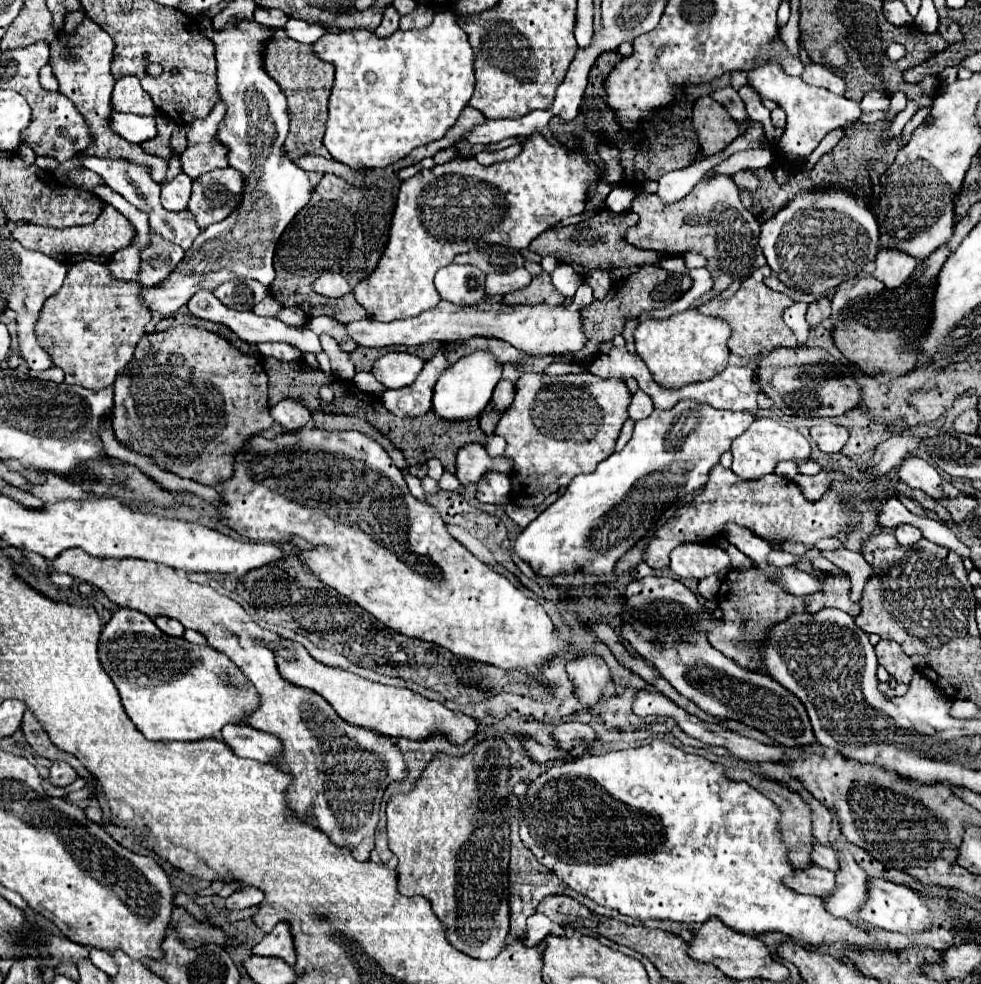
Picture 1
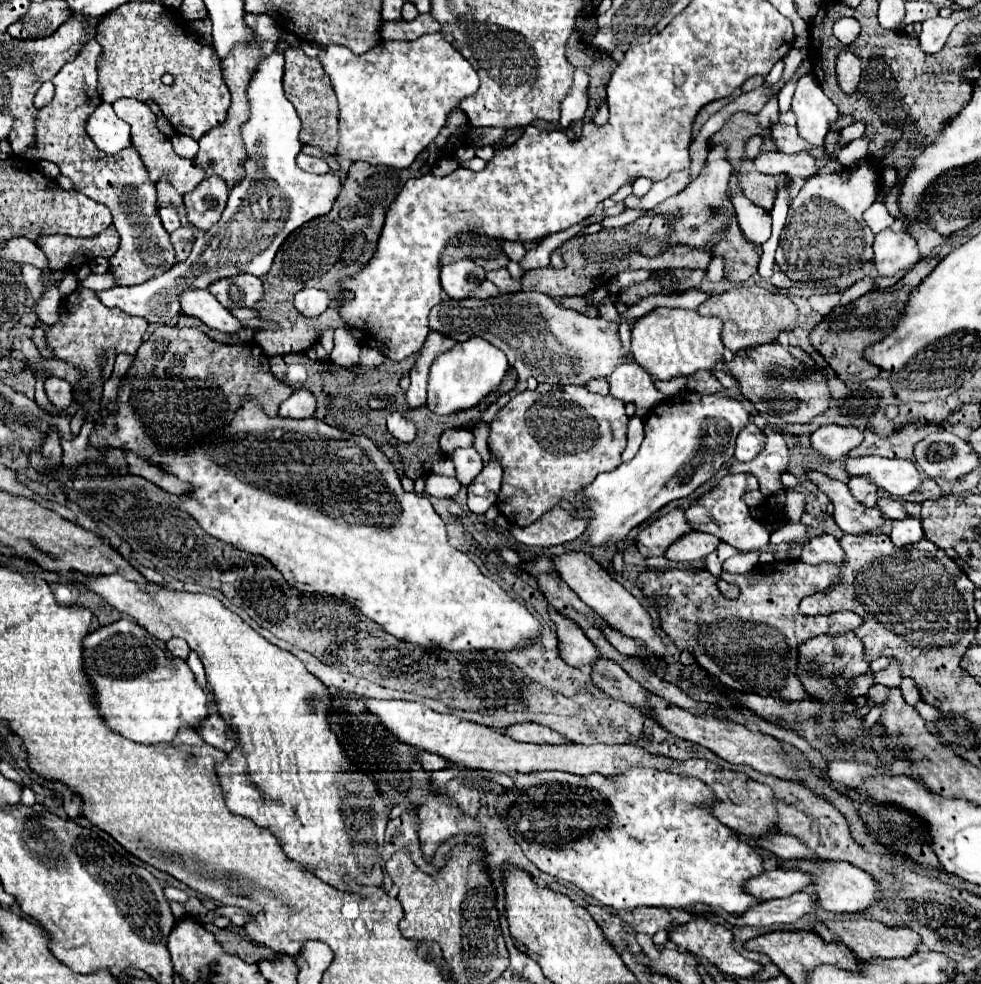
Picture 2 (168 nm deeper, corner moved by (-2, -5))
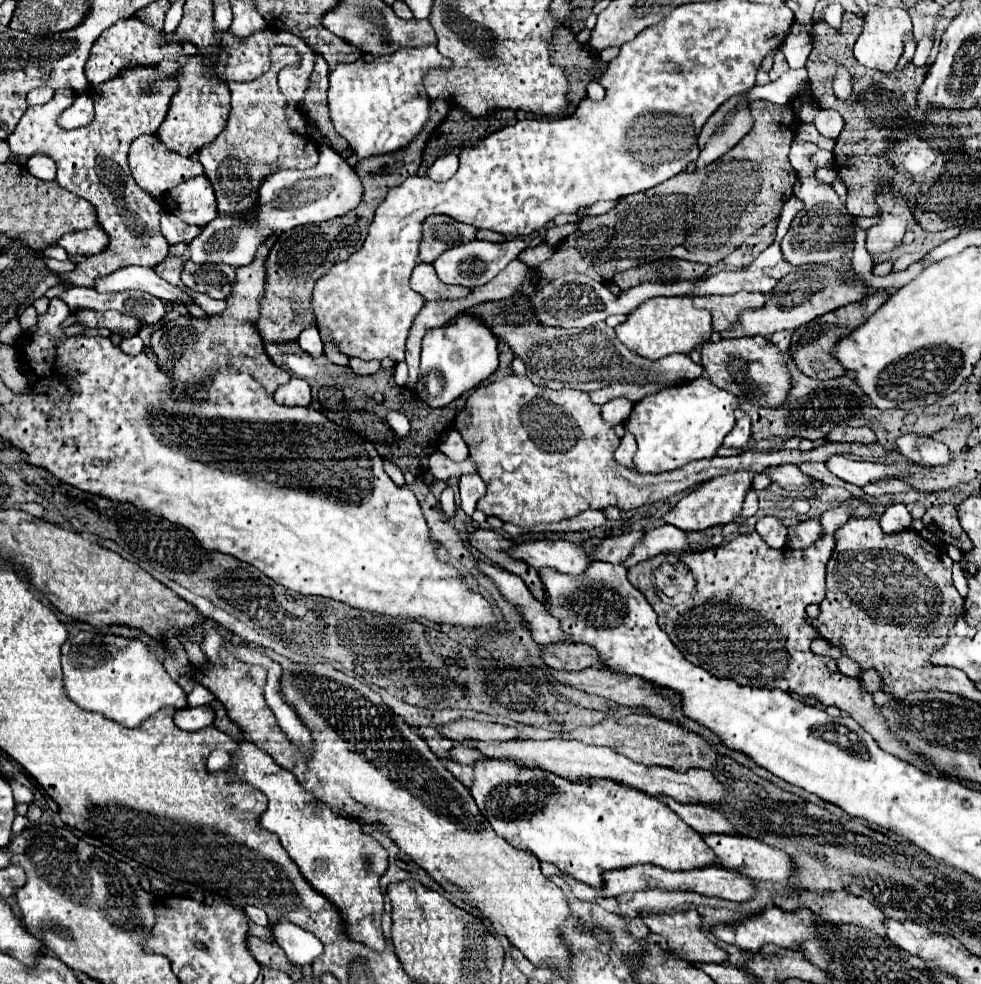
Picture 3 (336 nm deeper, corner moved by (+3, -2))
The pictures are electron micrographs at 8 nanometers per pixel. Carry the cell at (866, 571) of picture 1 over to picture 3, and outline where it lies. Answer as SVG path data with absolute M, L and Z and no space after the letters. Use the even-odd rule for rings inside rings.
M809 519L809 521L803 521L795 527L789 529L789 537L791 537L791 549L797 549L797 551L803 551L811 545L817 543L817 539L823 537L823 527L817 519Z

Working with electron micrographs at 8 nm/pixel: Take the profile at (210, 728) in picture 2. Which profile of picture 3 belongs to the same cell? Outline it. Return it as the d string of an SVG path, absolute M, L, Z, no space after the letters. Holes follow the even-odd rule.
M211 705L185 707L183 711L175 711L175 723L185 731L199 731L203 727L213 725L213 721L215 721L215 711L211 709Z

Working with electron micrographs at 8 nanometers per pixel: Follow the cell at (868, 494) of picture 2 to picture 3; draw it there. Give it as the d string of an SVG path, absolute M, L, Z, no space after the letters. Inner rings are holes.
M851 499L843 501L843 505L831 511L825 511L821 515L825 535L805 551L791 551L787 547L771 549L757 531L751 531L733 537L725 547L715 547L701 553L665 553L657 555L655 559L647 559L635 567L629 567L629 583L647 597L647 601L659 615L659 627L671 637L675 647L679 647L679 651L683 651L685 659L689 659L691 663L703 667L719 679L731 679L739 685L781 689L789 695L815 697L823 705L835 705L841 711L847 711L863 729L867 729L867 733L873 735L883 751L915 767L921 767L921 771L927 771L931 775L937 773L937 777L949 777L947 773L937 771L937 767L925 755L911 751L909 745L901 741L891 731L891 727L887 727L887 719L883 719L881 707L875 705L873 693L869 693L859 679L855 681L851 677L845 677L843 673L831 673L825 657L815 655L809 649L811 641L819 637L819 631L815 631L815 627L807 621L805 607L809 603L819 603L825 597L825 565L835 545L833 533L853 515L855 509L851 507Z

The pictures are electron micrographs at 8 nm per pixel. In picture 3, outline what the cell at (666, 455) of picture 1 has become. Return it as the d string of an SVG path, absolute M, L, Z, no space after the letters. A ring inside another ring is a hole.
M703 377L643 397L625 421L625 427L635 435L639 445L633 457L635 471L641 475L663 473L685 467L691 461L715 457L725 435L735 427L737 407L739 401L735 395Z

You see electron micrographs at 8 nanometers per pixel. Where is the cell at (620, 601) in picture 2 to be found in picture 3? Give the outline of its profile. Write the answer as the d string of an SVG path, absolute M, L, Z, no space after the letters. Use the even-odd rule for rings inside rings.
M533 541L521 543L511 551L513 557L523 559L535 569L555 569L565 575L579 577L589 567L589 557L579 543L569 541Z

